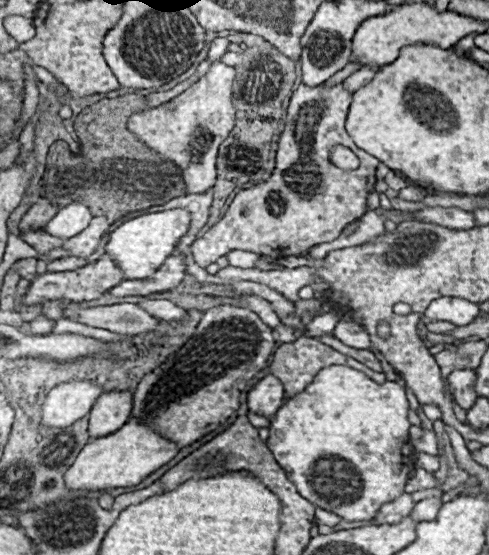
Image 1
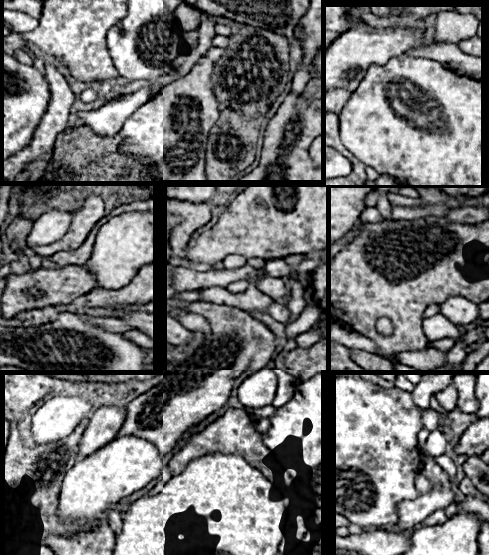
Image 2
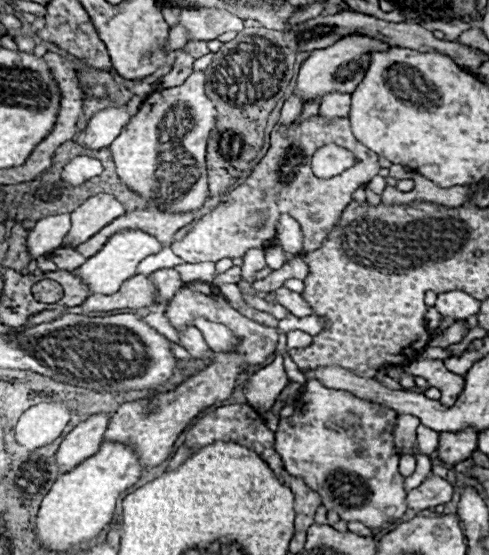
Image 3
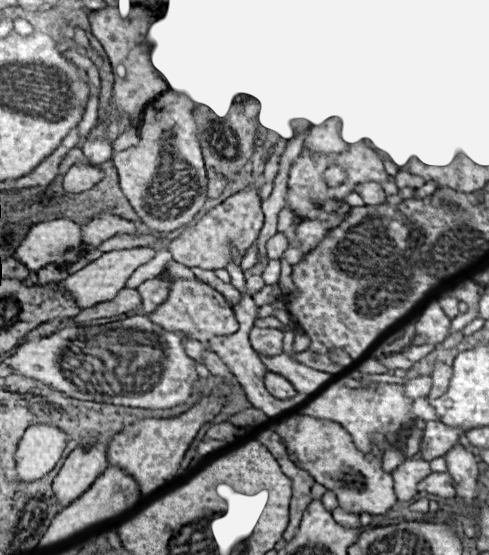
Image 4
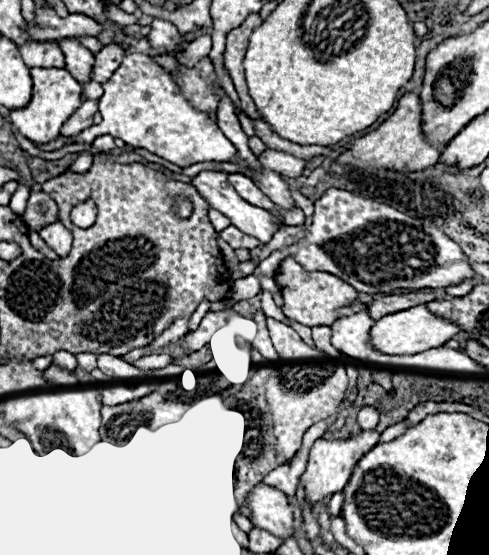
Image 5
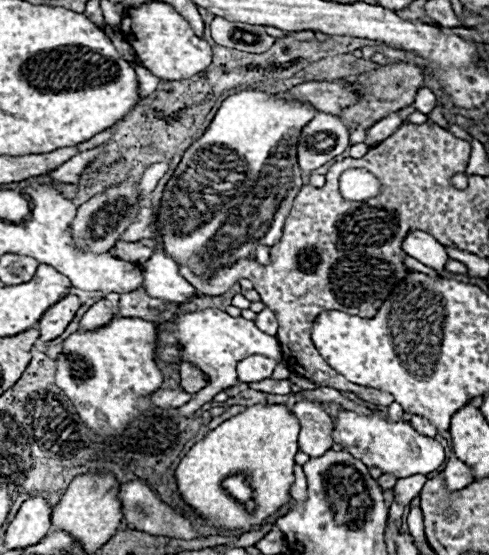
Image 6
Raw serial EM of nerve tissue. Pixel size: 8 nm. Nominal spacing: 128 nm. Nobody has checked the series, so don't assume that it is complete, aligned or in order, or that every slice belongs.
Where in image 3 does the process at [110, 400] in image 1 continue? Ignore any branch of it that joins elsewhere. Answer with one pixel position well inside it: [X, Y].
[81, 444]

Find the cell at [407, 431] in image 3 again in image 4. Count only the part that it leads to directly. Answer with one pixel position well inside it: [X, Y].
[419, 410]

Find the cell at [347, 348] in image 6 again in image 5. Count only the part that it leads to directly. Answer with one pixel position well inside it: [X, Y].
[78, 60]

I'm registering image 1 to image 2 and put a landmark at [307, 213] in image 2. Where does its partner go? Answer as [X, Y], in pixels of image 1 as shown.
[304, 212]

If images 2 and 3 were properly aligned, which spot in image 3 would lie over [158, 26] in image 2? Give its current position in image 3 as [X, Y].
[154, 31]

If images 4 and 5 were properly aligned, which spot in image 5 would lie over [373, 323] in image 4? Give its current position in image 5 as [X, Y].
[136, 233]

